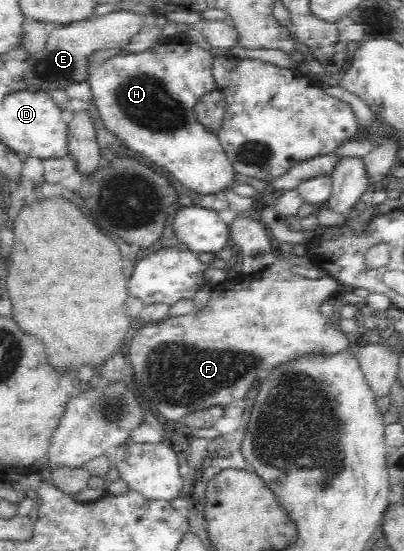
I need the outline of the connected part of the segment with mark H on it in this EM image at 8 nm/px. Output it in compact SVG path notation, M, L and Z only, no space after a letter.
M186 34L170 39L159 38L155 46L143 52L114 55L103 60L101 66L88 68L88 78L93 101L103 119L103 126L115 133L121 143L131 150L143 154L143 158L153 160L175 176L189 190L199 190L199 194L218 195L234 185L236 172L225 154L217 134L207 131L195 117L195 102L205 93L217 89L214 80L214 55L190 42Z

